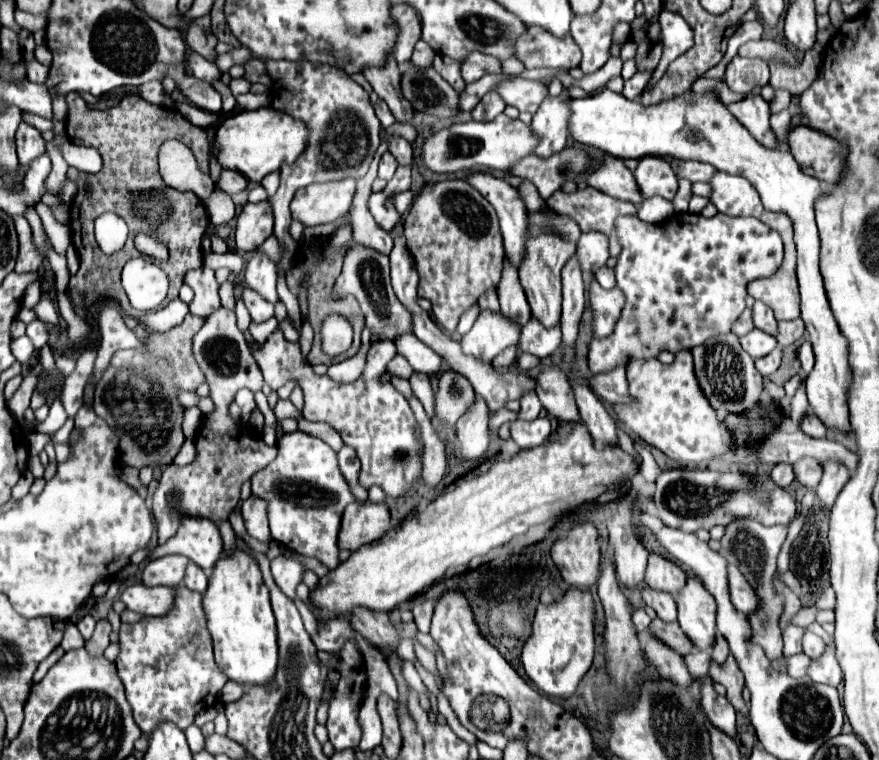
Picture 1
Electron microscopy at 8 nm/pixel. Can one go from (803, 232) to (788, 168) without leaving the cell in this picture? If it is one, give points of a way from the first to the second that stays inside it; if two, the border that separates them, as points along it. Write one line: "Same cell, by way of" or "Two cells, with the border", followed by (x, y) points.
Same cell, by way of (793, 199)

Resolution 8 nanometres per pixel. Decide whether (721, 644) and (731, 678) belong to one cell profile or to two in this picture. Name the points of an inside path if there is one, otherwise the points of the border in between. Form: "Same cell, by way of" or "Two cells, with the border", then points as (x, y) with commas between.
Two cells, with the border (712, 661), (714, 661), (716, 664), (723, 666), (731, 653)

